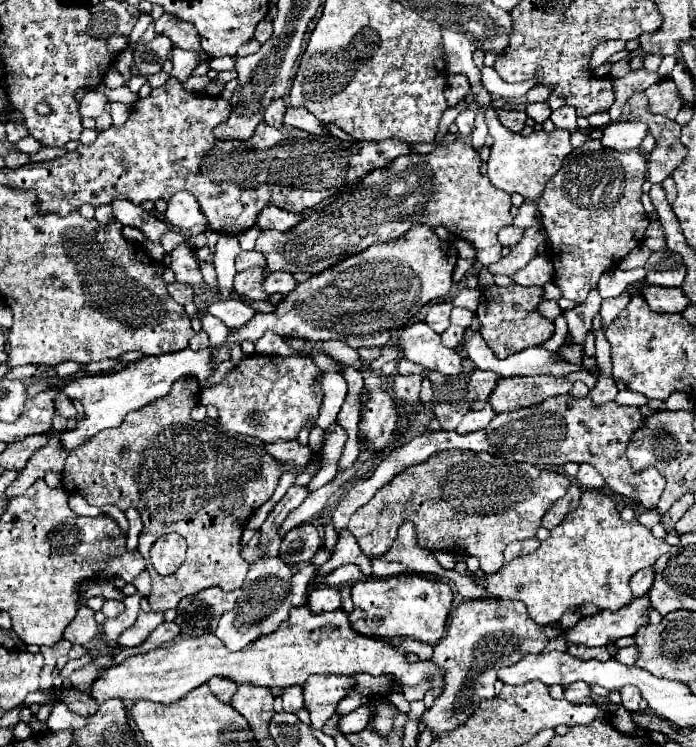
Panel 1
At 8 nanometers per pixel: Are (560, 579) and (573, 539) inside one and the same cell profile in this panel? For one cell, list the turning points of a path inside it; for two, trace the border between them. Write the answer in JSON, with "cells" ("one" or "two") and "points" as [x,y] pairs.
{"cells":"one","points":[[570,573],[566,551]]}

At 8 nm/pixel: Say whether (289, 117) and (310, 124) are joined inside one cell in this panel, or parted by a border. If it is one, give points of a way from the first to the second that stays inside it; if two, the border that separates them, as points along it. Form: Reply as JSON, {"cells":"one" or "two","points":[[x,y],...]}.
{"cells":"one","points":[[300,122]]}

